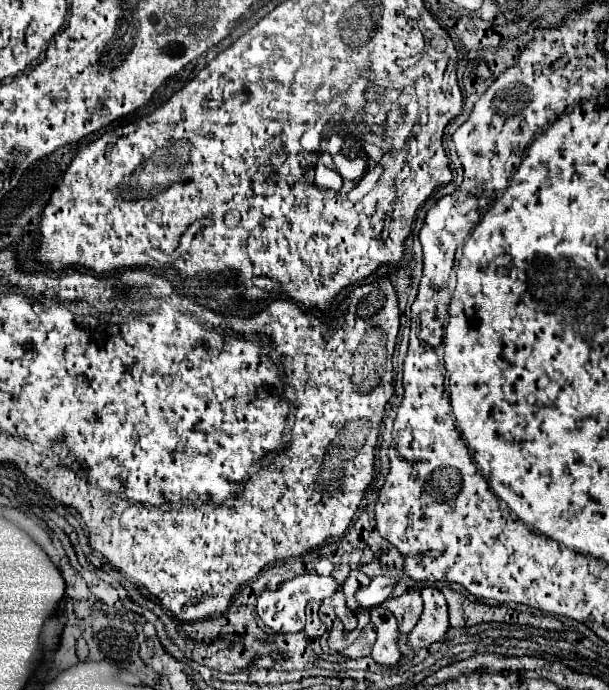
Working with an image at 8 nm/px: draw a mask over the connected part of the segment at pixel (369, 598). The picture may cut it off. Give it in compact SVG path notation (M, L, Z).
M390 577L372 579L368 587L362 587L356 593L356 601L358 601L360 609L372 609L372 607L384 603L390 597L392 587L394 587L394 579L390 579Z

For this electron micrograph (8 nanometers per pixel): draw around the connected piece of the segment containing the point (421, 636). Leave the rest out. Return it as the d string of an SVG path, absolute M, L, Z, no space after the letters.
M426 587L424 589L424 613L414 627L414 631L408 635L408 643L414 649L428 647L436 641L442 641L446 631L450 629L448 625L448 609L446 609L446 599L436 587Z

